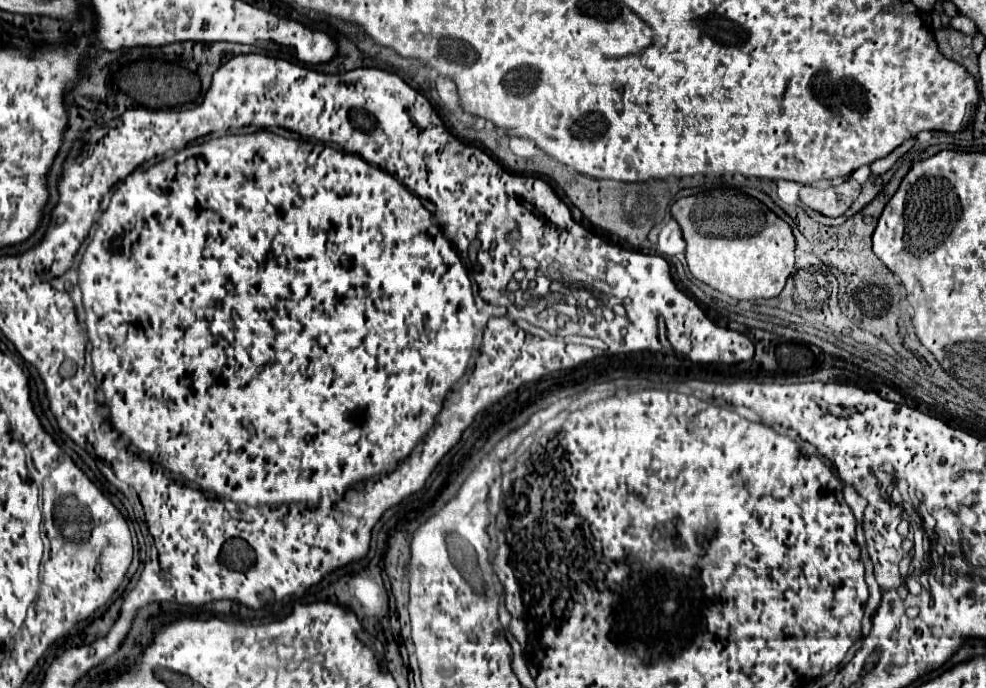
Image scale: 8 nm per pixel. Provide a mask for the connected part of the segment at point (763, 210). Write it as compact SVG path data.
M723 189L677 199L671 205L671 215L681 225L683 239L687 241L687 265L695 279L735 299L769 299L783 291L785 281L795 265L795 237L791 227L767 205L737 189Z

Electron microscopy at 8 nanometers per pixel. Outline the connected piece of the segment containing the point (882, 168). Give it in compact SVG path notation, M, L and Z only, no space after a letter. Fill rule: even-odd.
M916 138L908 139L897 149L891 152L887 157L874 161L871 166L871 174L882 175L887 172L894 163L902 157L910 148L912 148L916 142Z

